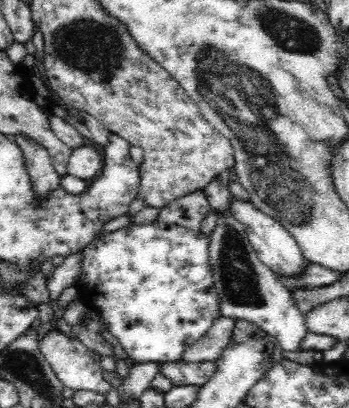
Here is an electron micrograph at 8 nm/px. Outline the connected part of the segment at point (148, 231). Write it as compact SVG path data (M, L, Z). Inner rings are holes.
M203 191L192 192L166 204L154 222L121 228L85 247L80 271L85 274L85 282L78 291L79 300L97 309L133 364L177 361L221 317L221 298L215 291L209 263L209 240L201 232L211 210Z

